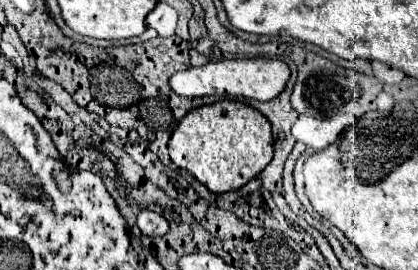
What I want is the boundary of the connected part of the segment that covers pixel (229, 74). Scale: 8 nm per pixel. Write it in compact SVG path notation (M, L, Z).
M232 59L232 61L218 61L208 63L204 67L190 67L186 71L178 71L170 77L170 87L174 93L196 99L208 95L220 97L244 97L256 101L272 101L278 97L290 79L290 69L284 61L274 59Z

